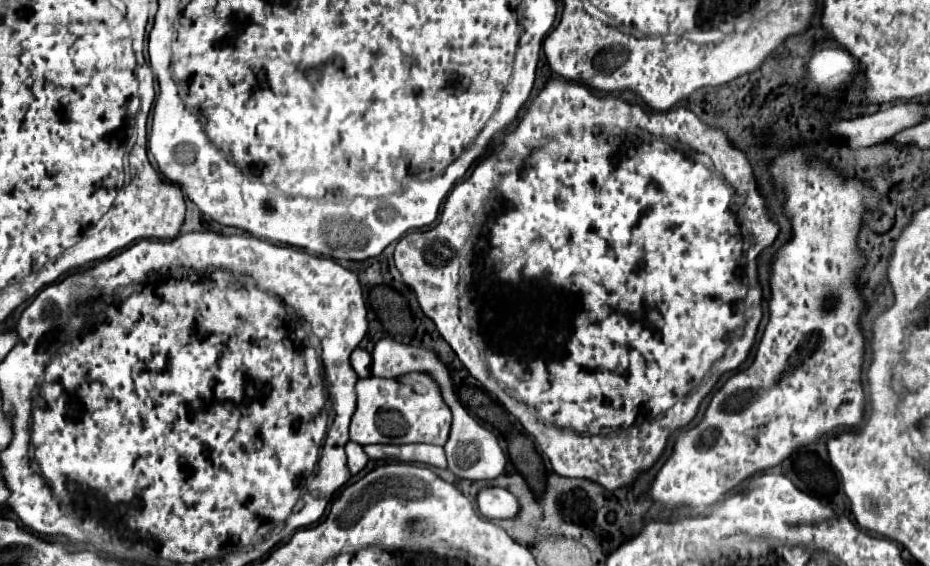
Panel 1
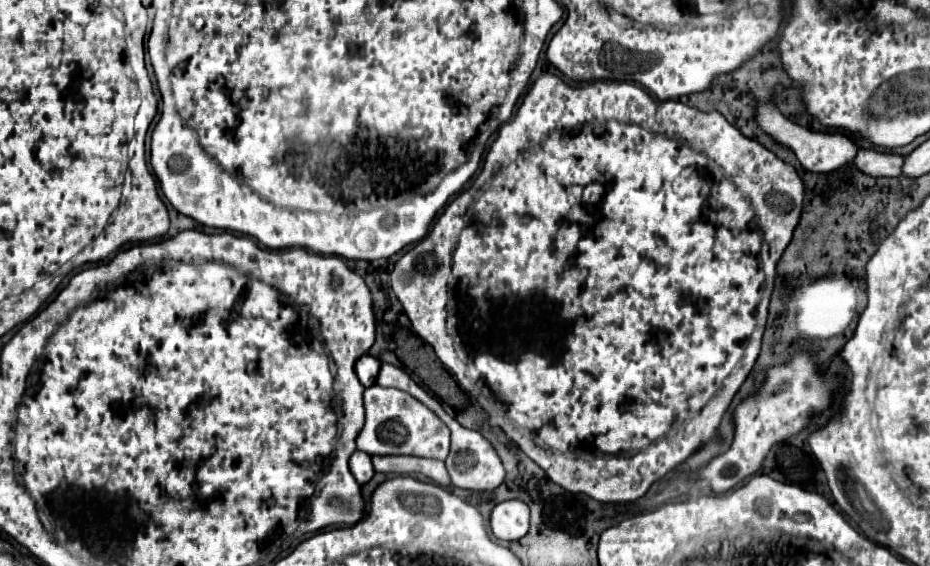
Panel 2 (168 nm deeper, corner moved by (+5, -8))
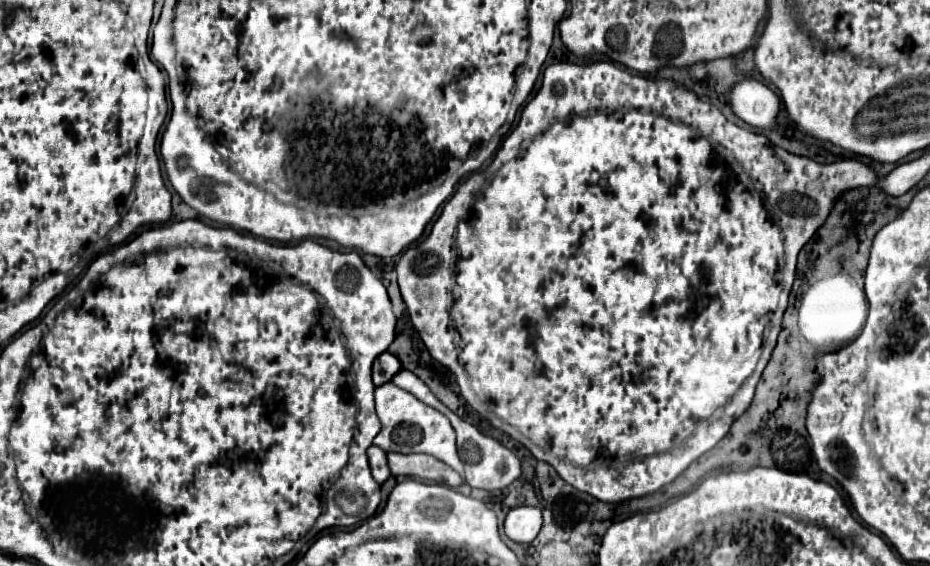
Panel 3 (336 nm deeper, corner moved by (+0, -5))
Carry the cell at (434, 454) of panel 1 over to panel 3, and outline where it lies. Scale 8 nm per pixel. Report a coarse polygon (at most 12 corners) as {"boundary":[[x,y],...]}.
{"boundary":[[390,452],[394,476],[414,476],[452,486],[462,478],[426,454]]}

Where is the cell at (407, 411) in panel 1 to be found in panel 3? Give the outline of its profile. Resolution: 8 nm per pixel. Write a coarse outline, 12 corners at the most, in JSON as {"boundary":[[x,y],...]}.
{"boundary":[[392,382],[374,392],[386,452],[424,452],[462,474],[442,412]]}

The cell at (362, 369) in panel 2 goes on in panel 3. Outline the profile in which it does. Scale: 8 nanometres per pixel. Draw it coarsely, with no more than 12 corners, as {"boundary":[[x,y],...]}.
{"boundary":[[390,352],[380,354],[372,366],[374,386],[390,382],[400,362]]}

